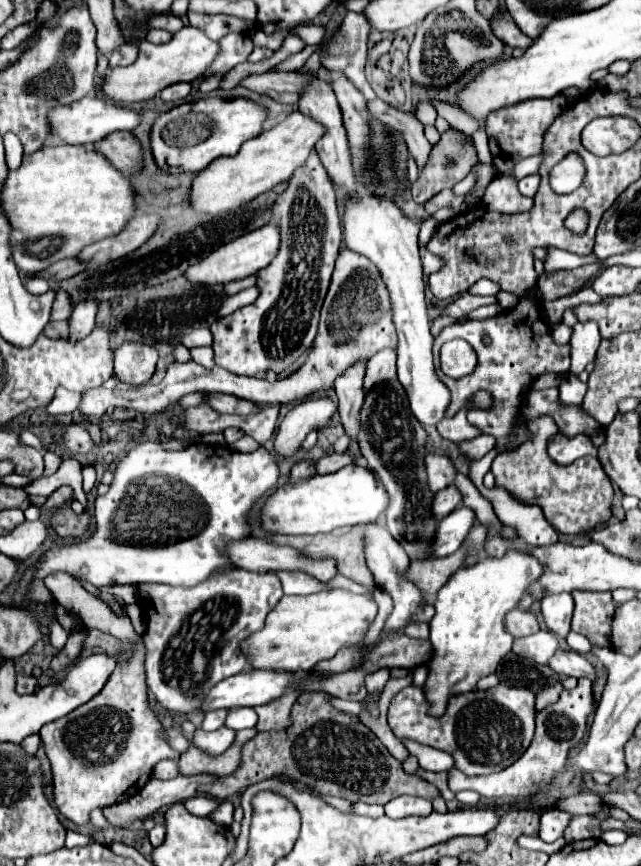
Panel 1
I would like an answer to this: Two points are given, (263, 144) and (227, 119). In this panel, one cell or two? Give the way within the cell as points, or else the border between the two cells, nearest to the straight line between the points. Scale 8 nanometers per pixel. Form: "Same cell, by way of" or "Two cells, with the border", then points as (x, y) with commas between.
Two cells, with the border (193, 174), (205, 170), (215, 158), (237, 154), (239, 148), (247, 140), (259, 136), (265, 127)

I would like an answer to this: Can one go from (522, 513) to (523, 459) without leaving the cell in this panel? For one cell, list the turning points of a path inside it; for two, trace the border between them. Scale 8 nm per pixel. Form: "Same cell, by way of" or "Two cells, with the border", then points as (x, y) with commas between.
Two cells, with the border (495, 487), (505, 489), (513, 498), (520, 500), (522, 503), (539, 506), (545, 520), (562, 537)

